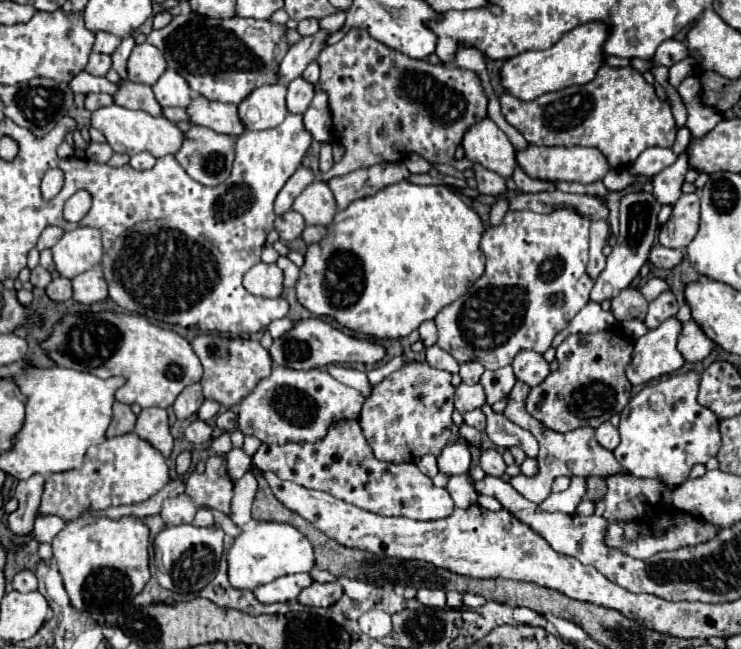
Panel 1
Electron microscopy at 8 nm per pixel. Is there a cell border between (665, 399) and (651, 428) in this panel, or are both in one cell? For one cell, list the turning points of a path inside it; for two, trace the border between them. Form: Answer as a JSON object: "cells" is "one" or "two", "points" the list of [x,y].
{"cells":"one","points":[[663,414]]}

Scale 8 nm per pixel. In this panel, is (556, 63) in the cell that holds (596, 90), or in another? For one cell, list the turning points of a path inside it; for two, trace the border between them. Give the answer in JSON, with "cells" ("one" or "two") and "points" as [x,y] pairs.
{"cells":"two","points":[[549,92],[562,90],[562,88],[567,88],[568,86],[588,84],[588,82],[592,82],[596,78],[598,70],[605,65]]}

